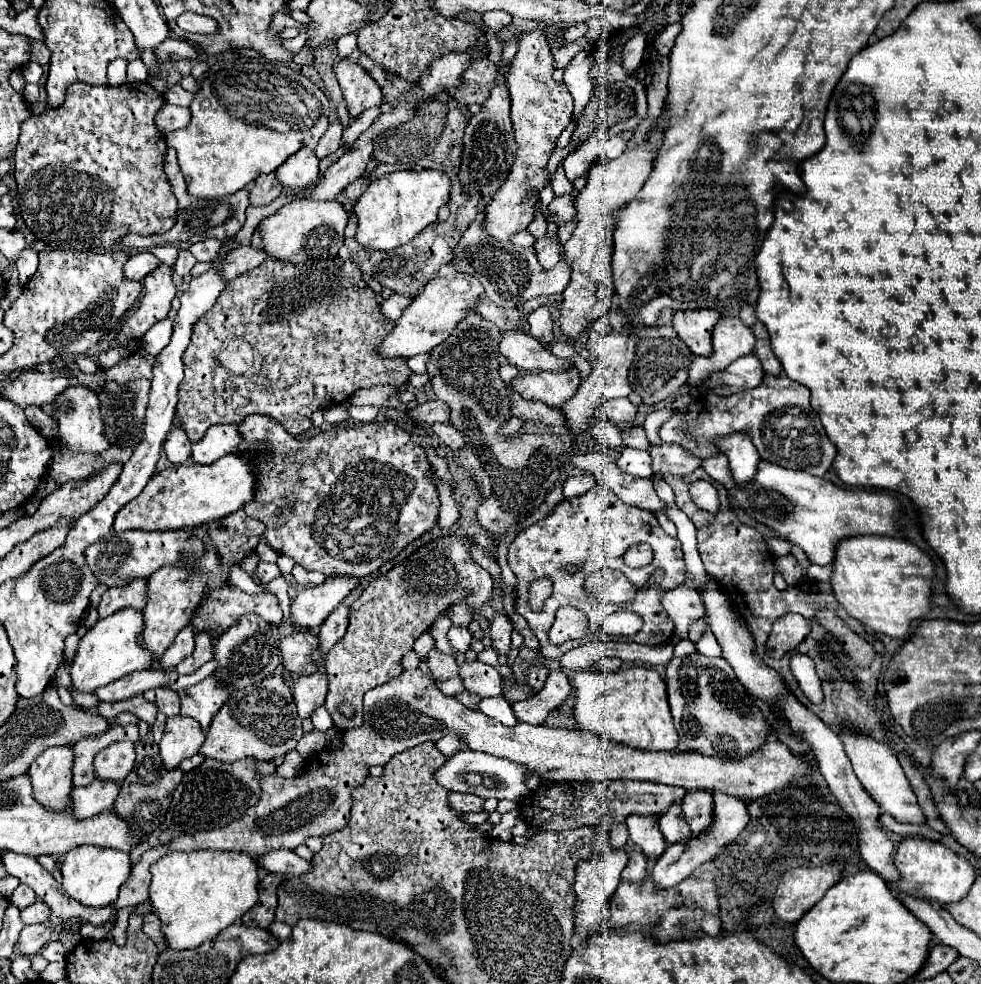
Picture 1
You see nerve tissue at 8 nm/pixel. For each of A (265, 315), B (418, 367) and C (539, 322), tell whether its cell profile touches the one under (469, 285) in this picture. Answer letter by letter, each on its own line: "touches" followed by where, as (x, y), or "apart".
A: touches (383, 356)
B: touches (417, 354)
C: apart

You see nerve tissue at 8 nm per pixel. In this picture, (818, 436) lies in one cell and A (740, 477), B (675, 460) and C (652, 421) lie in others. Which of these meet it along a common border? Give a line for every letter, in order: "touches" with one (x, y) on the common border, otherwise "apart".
A: touches (736, 433)
B: touches (684, 449)
C: touches (661, 426)

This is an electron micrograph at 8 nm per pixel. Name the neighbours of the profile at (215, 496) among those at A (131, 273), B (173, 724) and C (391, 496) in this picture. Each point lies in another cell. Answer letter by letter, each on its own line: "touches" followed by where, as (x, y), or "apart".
A: apart
B: apart
C: touches (257, 485)

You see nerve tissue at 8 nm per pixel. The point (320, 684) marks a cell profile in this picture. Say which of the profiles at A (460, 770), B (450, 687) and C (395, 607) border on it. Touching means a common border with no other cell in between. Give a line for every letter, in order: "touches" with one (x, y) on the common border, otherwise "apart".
A: apart
B: apart
C: touches (327, 688)

